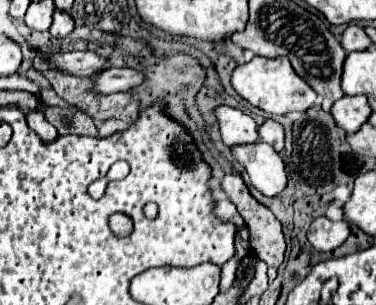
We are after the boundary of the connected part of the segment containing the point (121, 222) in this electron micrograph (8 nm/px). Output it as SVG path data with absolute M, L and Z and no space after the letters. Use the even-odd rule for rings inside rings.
M115 213L109 217L109 226L113 233L119 237L128 235L133 230L133 222L130 217L121 213Z

